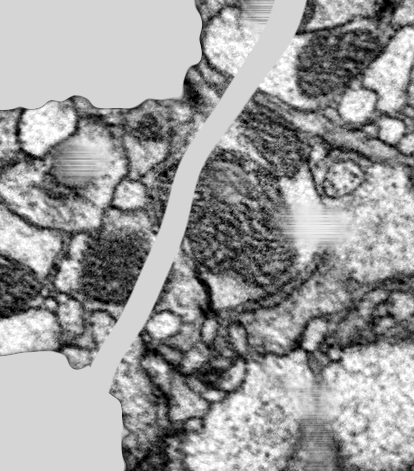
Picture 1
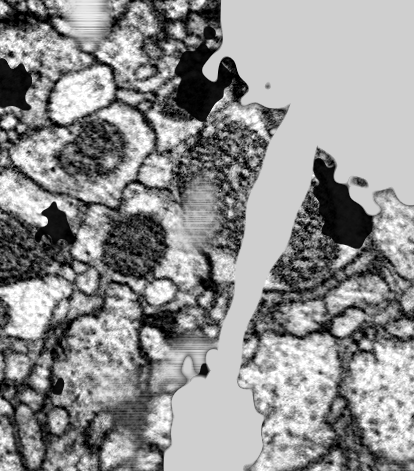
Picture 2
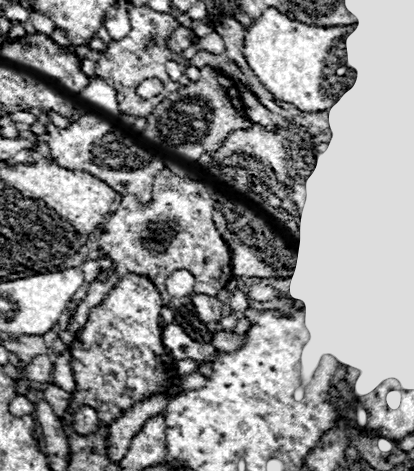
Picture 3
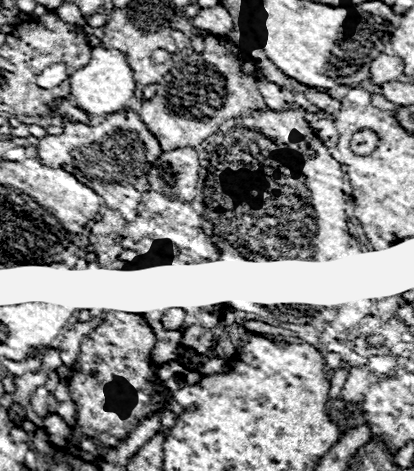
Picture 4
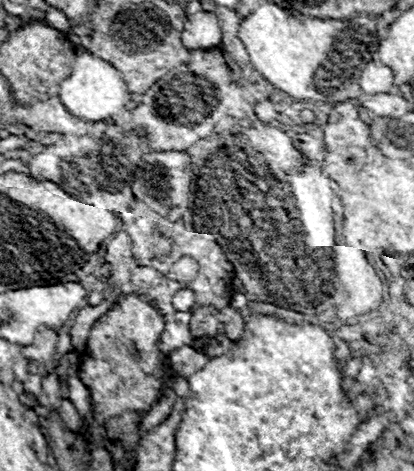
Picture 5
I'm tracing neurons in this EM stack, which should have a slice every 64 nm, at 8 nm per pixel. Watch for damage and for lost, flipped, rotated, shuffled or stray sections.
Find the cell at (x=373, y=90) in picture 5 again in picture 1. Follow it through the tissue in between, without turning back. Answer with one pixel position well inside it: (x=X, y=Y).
(x=356, y=109)

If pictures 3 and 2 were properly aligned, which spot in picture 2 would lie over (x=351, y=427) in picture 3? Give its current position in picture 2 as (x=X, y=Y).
(x=362, y=445)

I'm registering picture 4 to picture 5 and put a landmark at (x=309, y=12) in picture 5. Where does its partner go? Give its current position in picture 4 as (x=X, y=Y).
(x=321, y=3)

